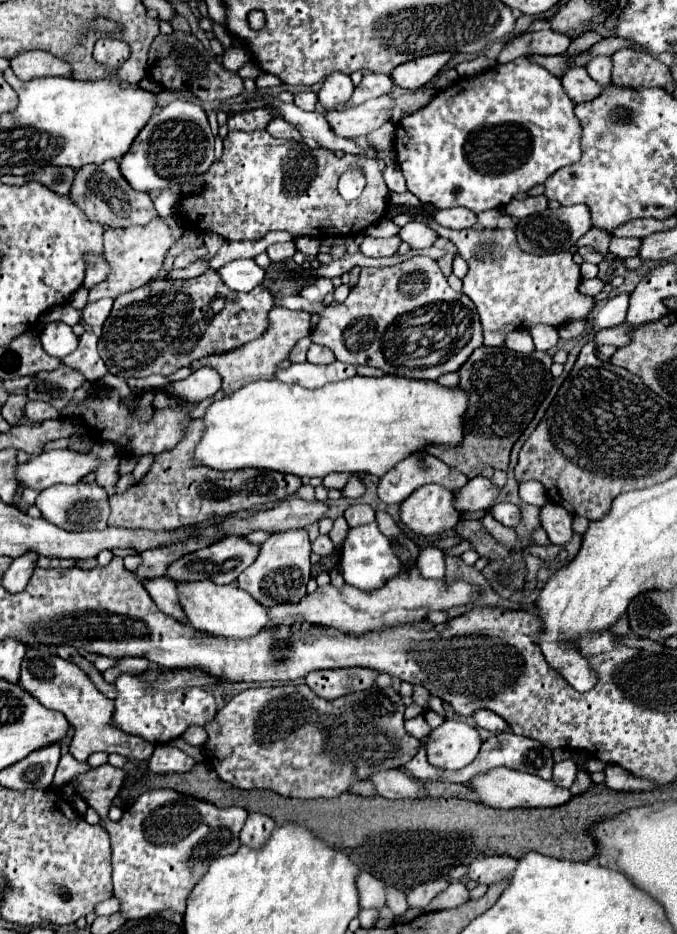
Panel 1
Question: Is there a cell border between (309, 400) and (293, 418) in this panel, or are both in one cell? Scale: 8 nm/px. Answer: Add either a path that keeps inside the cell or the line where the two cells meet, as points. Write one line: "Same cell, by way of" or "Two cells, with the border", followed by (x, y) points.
Same cell, by way of (306, 413)

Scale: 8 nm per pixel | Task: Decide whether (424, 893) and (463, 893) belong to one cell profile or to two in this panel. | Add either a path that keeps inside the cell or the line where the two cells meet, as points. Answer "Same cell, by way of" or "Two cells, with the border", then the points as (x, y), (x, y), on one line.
Two cells, with the border (423, 910), (435, 896), (438, 896), (444, 889), (447, 889), (450, 880)

